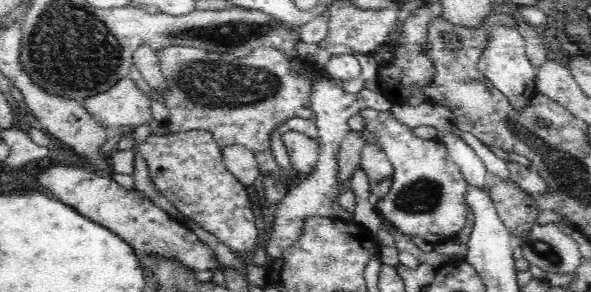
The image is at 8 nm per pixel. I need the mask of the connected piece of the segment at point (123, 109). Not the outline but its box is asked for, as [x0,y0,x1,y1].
[85,76,151,133]

